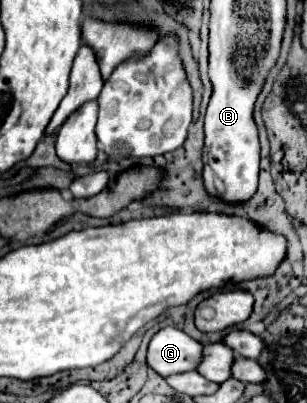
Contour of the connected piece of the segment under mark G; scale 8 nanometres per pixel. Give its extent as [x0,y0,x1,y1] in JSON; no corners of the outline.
[148,326,202,378]

